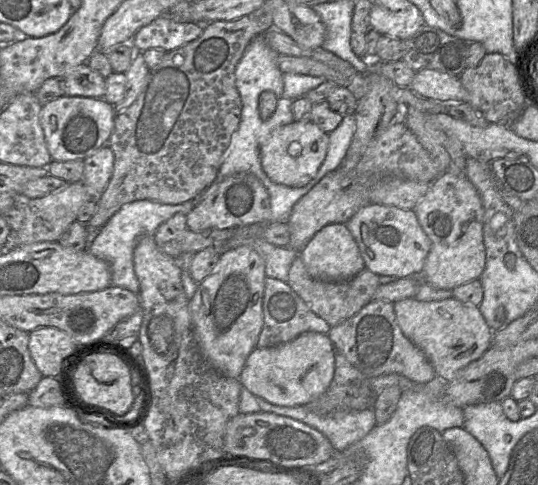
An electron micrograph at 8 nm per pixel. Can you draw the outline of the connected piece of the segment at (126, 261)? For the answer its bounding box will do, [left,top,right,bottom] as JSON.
[89,198,199,294]

